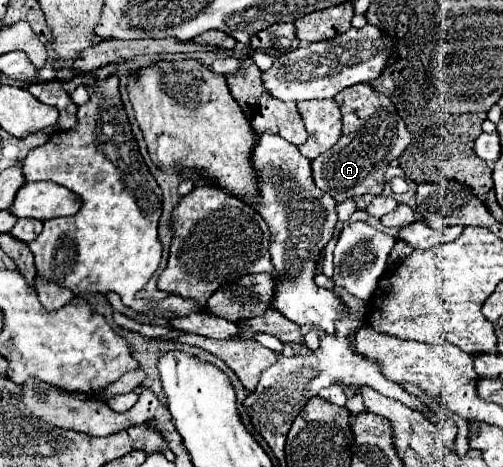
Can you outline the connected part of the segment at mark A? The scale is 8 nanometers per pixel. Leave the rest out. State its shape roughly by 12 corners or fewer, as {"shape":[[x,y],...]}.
{"shape":[[369,84],[335,96],[343,134],[311,162],[337,204],[381,194],[413,142]]}

